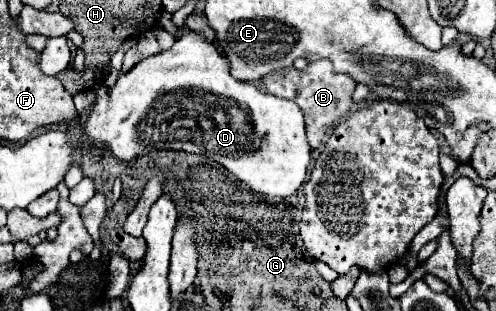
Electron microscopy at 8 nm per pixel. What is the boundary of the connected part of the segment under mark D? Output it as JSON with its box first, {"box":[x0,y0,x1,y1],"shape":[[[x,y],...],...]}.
{"box":[86,32,312,198],"shape":[[[186,32],[176,38],[170,50],[142,60],[128,74],[120,74],[112,88],[100,86],[94,92],[96,106],[86,120],[86,146],[94,158],[102,156],[102,142],[106,142],[108,152],[120,160],[134,160],[136,156],[146,154],[146,148],[202,154],[220,162],[238,180],[270,198],[292,198],[306,180],[312,150],[306,140],[304,112],[290,100],[282,100],[270,92],[258,90],[254,84],[232,78],[228,60],[224,60],[216,46],[200,40],[194,32]]]}

